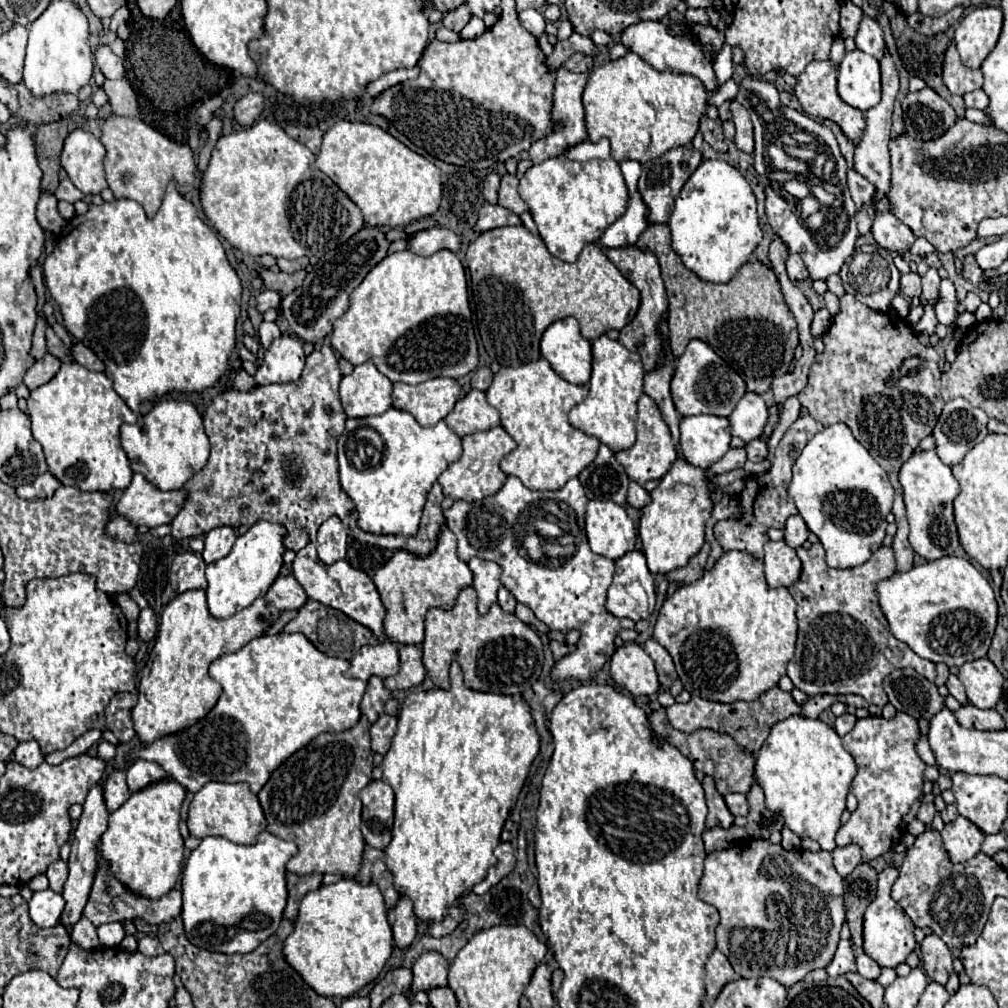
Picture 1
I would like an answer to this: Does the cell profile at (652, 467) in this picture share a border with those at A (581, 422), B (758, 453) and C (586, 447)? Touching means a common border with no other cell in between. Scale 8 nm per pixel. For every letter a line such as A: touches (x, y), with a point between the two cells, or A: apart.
A: touches (635, 425)
B: apart
C: apart

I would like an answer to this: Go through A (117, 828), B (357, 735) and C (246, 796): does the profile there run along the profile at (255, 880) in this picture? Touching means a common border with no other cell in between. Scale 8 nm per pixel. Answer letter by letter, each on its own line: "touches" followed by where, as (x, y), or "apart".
A: touches (183, 866)
B: touches (285, 840)
C: touches (235, 842)

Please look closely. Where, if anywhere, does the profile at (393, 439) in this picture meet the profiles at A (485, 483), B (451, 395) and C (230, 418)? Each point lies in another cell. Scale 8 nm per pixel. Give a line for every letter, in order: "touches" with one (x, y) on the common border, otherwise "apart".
A: touches (452, 462)
B: touches (415, 418)
C: touches (355, 506)

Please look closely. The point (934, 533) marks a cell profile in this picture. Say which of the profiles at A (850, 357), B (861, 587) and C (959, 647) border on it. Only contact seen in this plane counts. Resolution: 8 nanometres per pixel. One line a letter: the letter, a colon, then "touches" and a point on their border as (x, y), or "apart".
A: touches (902, 487)
B: apart
C: touches (938, 558)

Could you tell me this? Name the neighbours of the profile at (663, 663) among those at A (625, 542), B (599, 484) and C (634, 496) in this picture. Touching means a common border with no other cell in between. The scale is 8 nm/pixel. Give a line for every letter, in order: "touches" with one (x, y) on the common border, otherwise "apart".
A: apart
B: apart
C: apart

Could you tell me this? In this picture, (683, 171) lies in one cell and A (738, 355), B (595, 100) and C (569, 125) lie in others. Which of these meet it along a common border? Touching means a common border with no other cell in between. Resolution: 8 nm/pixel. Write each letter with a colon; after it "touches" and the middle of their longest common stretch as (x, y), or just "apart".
A: touches (659, 223)
B: touches (666, 152)
C: apart

